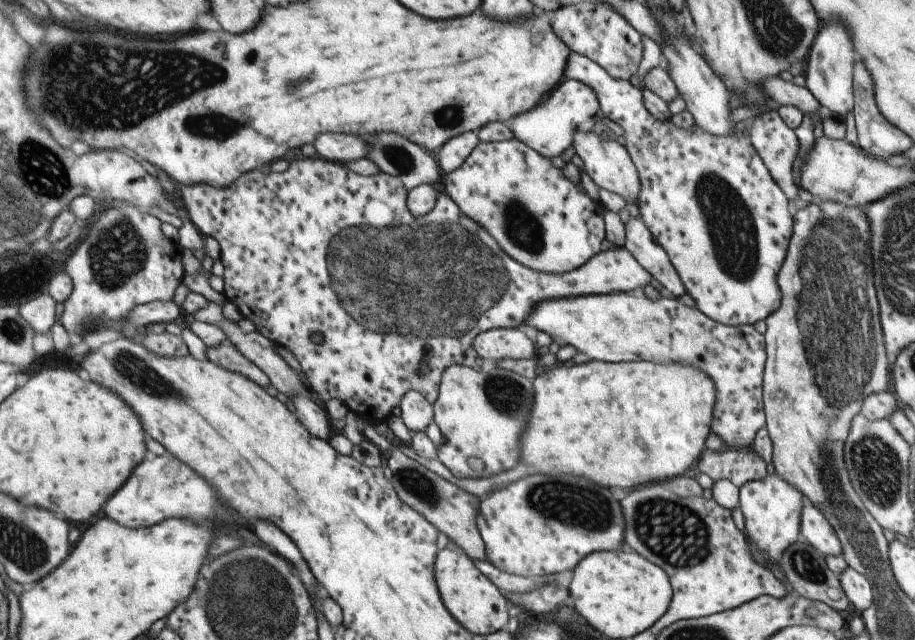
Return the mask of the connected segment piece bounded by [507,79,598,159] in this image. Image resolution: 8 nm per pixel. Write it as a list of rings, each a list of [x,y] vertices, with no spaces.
[[[575,79],[561,80],[544,97],[538,106],[513,117],[507,122],[515,139],[545,158],[559,157],[571,144],[573,131],[587,118],[594,118],[598,108],[595,91]]]

